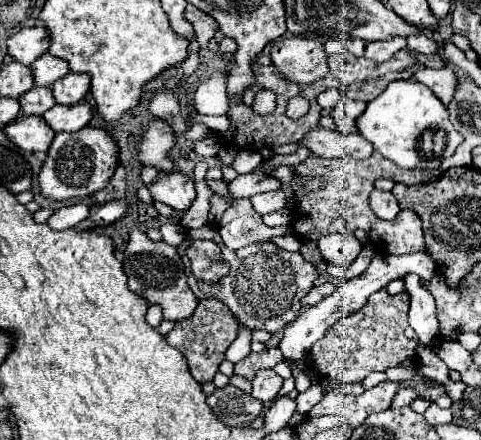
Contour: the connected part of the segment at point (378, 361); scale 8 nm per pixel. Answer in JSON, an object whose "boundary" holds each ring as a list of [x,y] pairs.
{"boundary":[[[386,288],[372,294],[364,308],[338,320],[326,334],[312,346],[310,366],[322,380],[334,384],[362,382],[370,372],[384,372],[390,366],[398,366],[408,356],[416,356],[418,340],[404,336],[408,326],[408,294],[391,295]]]}

